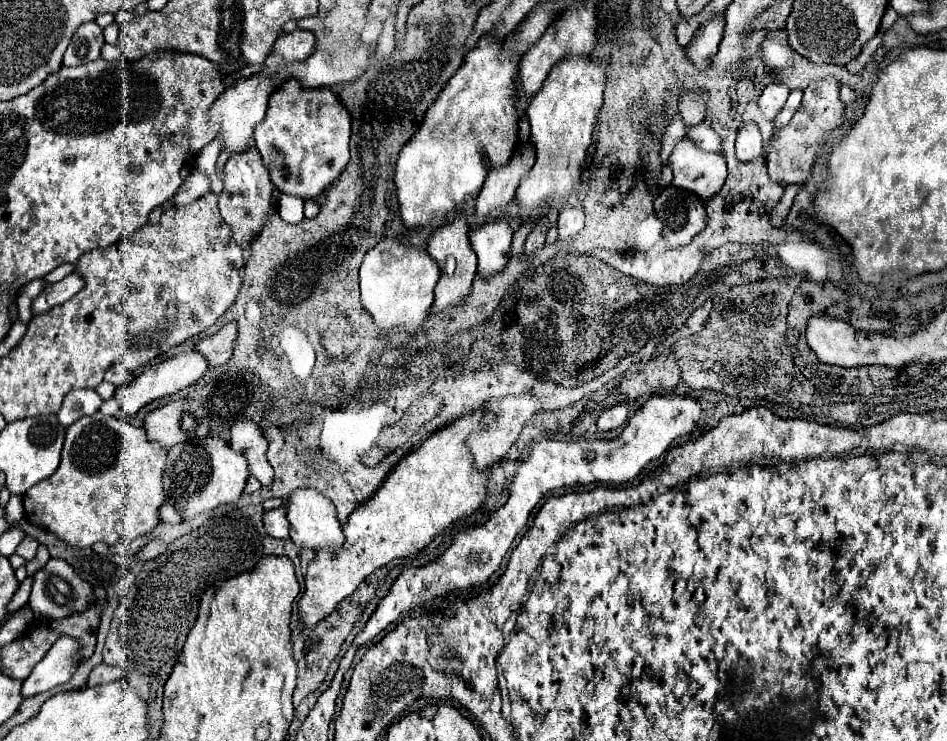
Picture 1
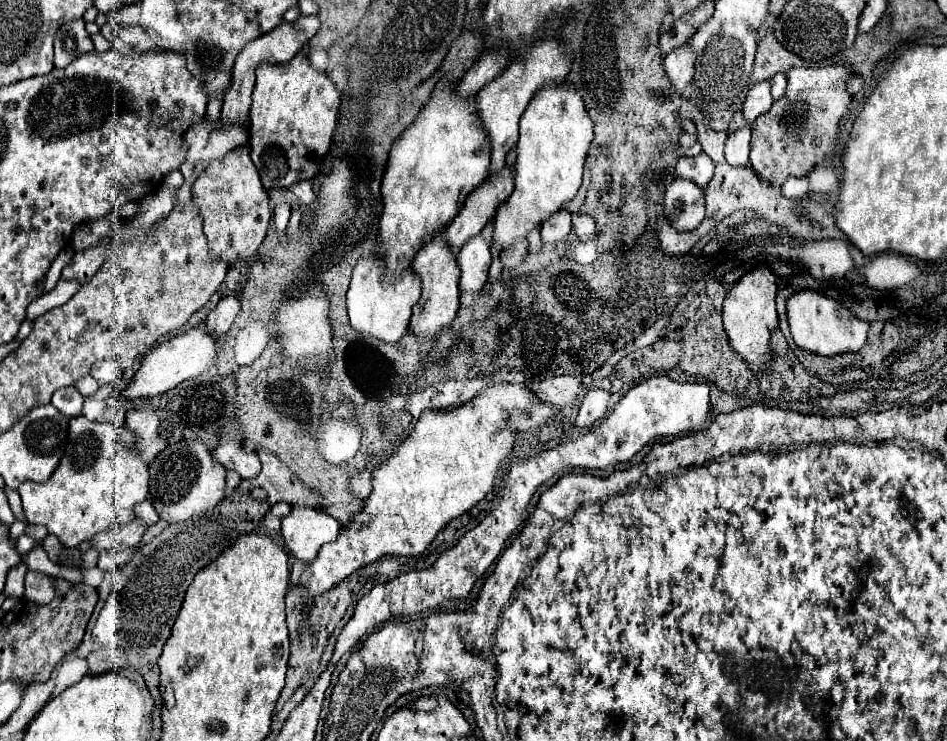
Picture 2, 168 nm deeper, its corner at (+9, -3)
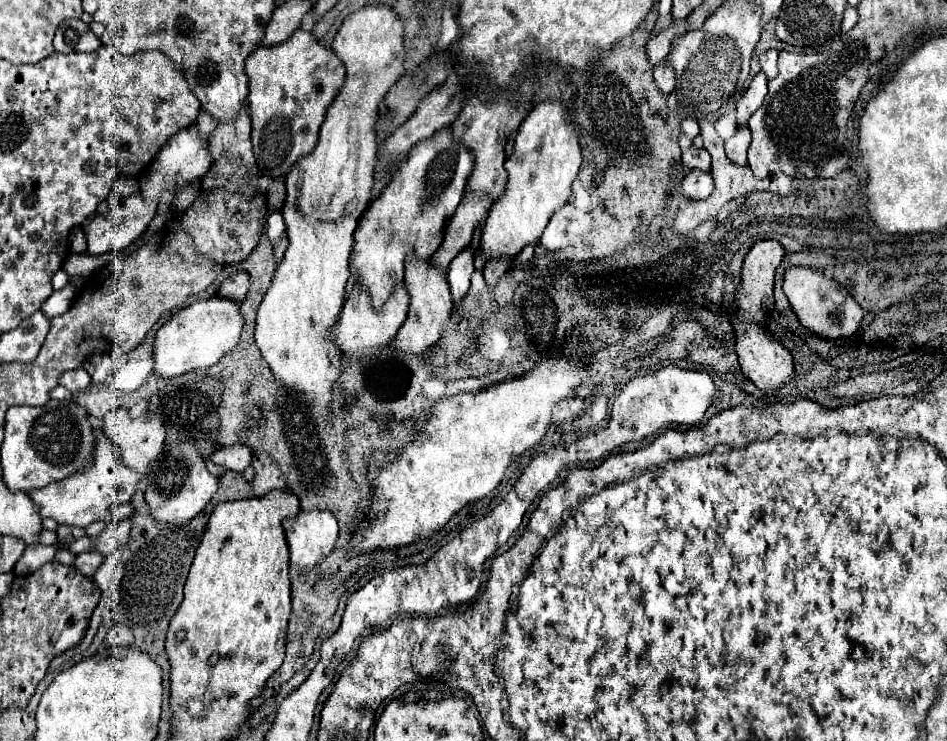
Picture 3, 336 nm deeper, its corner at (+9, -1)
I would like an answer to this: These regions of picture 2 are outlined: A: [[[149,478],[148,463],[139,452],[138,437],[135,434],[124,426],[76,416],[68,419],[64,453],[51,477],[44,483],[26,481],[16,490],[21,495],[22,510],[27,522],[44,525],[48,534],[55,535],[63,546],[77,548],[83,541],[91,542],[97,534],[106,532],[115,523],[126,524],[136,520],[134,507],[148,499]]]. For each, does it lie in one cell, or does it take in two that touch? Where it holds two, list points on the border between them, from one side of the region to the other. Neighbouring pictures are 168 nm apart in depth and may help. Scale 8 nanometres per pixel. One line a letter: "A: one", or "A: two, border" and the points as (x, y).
A: one

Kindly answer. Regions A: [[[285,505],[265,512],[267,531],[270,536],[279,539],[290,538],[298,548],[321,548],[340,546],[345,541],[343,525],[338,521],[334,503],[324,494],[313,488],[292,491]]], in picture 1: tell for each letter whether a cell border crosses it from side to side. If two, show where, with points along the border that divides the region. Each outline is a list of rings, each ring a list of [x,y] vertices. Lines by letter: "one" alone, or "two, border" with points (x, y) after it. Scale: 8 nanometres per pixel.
A: two, border (286, 505), (285, 515), (288, 522), (289, 537)

